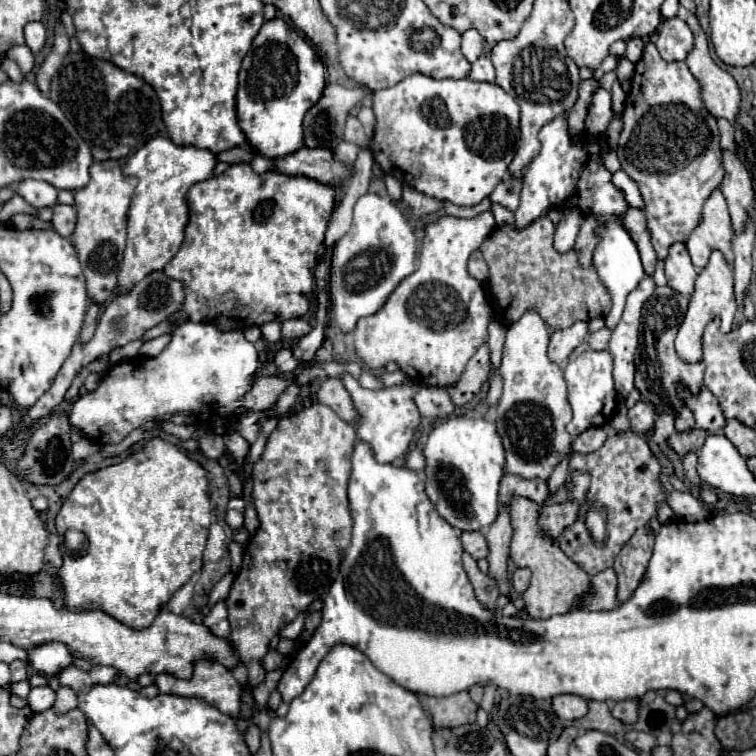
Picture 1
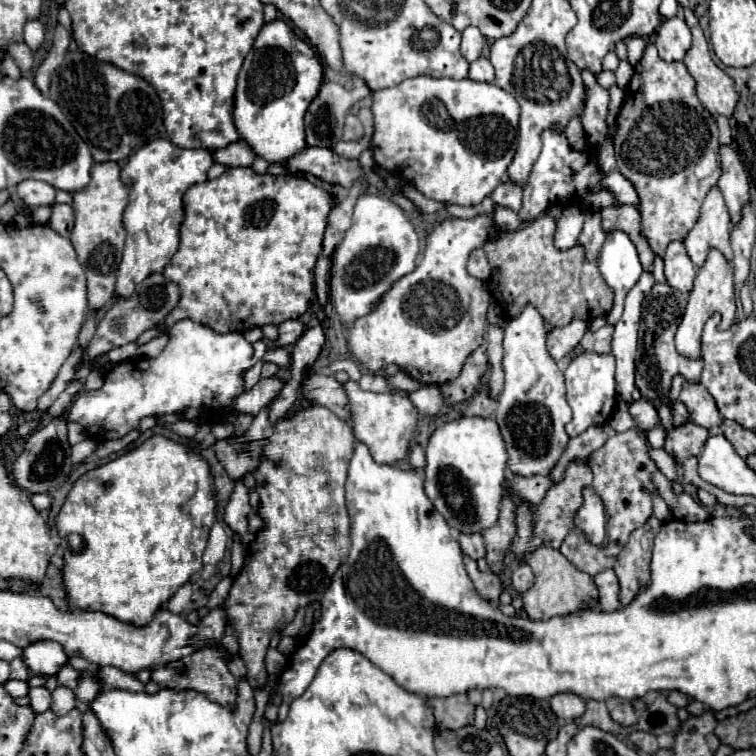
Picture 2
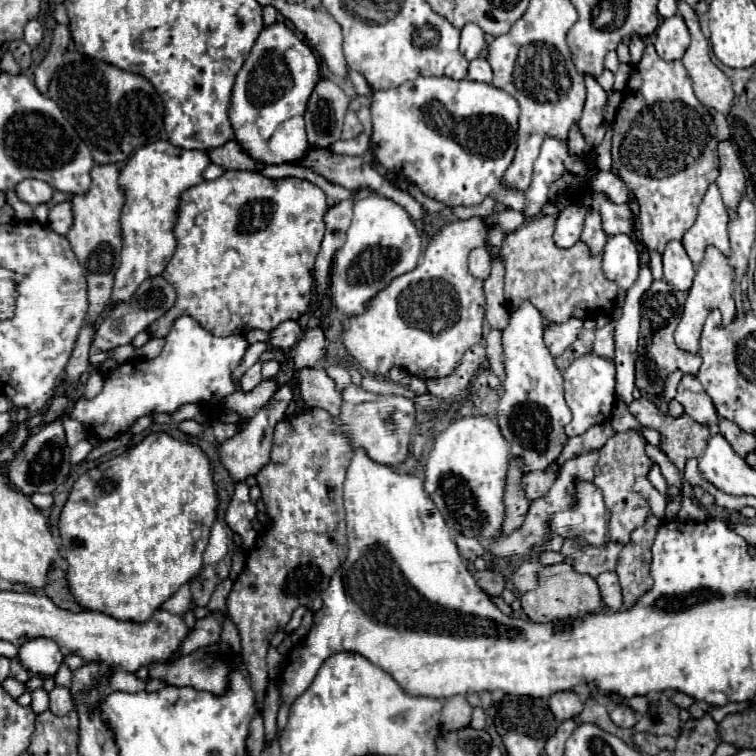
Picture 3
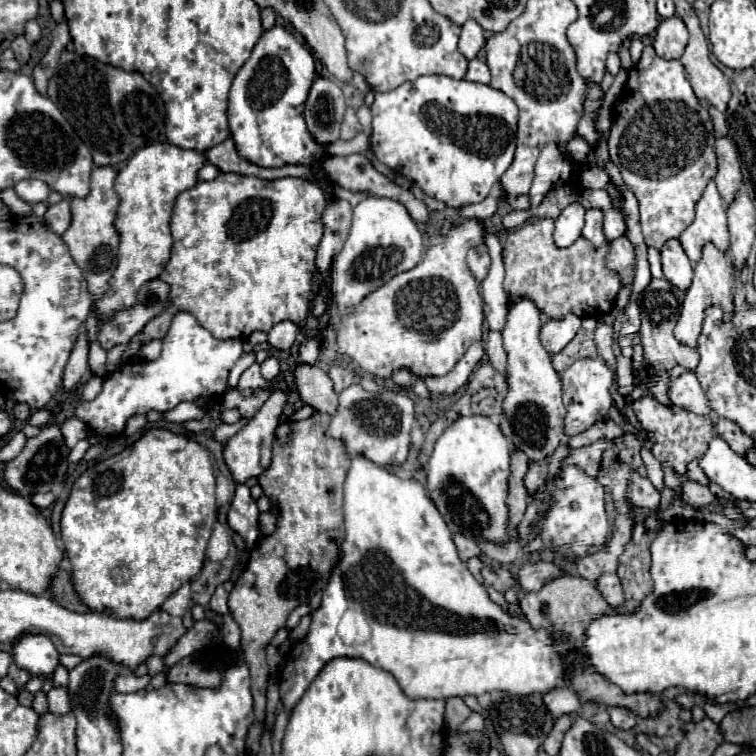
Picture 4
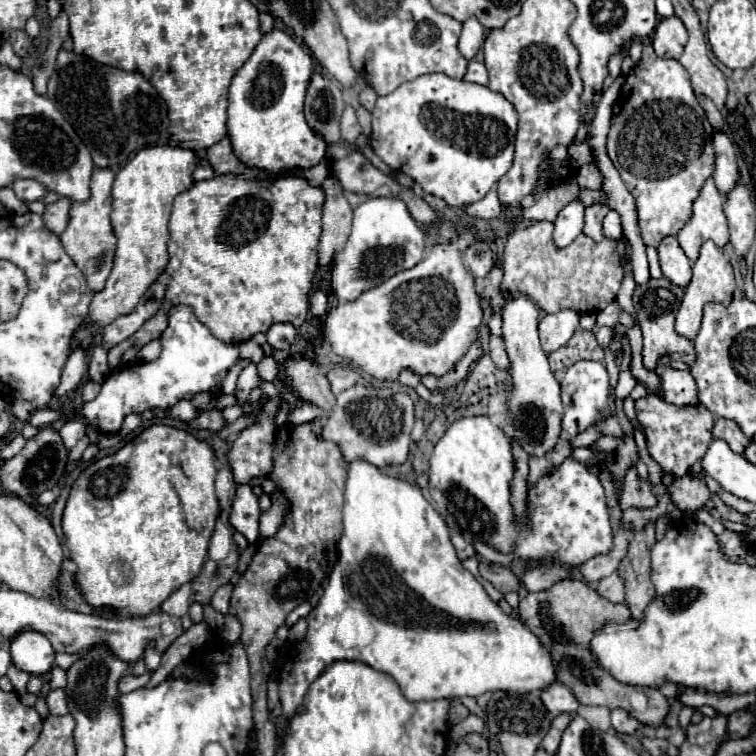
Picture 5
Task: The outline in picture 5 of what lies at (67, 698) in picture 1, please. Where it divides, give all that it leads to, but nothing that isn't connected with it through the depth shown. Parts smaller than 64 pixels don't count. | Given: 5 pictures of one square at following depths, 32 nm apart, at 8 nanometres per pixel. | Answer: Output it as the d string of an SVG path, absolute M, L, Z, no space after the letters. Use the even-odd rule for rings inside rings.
M50 690L50 694L46 696L46 704L48 704L48 708L50 708L50 714L54 714L54 716L68 714L64 690Z

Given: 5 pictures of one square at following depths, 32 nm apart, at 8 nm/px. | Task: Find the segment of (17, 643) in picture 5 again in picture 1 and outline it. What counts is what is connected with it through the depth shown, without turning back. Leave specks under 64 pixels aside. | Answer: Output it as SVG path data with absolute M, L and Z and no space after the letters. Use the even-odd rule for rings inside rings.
M50 642L50 644L28 650L30 668L38 674L52 676L48 681L48 686L54 691L60 687L56 674L60 674L66 666L70 666L72 660L74 656L68 652L68 648L58 642Z

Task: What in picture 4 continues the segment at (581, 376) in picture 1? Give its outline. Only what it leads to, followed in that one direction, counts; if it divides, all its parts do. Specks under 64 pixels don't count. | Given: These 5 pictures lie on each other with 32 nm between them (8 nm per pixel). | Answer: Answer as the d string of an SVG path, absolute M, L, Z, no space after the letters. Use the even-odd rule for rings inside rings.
M584 358L576 360L566 372L562 374L562 400L566 406L566 422L564 422L564 432L568 436L576 436L590 428L598 420L606 420L608 408L612 404L612 372L608 370L606 362L602 358Z

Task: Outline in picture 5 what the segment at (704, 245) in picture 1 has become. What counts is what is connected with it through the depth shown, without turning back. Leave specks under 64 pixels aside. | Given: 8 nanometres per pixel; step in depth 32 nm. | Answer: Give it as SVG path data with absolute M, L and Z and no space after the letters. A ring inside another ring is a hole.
M712 178L704 182L696 202L692 204L692 218L684 224L680 234L676 236L684 254L694 262L698 258L698 250L702 242L714 240L716 246L724 246L728 242L728 222L722 212L724 196L716 190Z

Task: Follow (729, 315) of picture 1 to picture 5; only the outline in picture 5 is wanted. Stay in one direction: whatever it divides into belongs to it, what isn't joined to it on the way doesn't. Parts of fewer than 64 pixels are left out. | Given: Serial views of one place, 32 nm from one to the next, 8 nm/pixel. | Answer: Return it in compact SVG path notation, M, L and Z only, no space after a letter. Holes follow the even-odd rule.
M704 242L704 246L700 248L700 256L692 266L692 280L690 284L684 288L684 296L682 296L682 304L680 310L676 314L676 332L688 340L692 340L698 334L700 328L700 320L702 320L702 308L706 302L722 302L728 304L732 300L732 292L736 288L734 282L734 270L730 266L730 260L726 258L724 250L718 248L714 242Z

